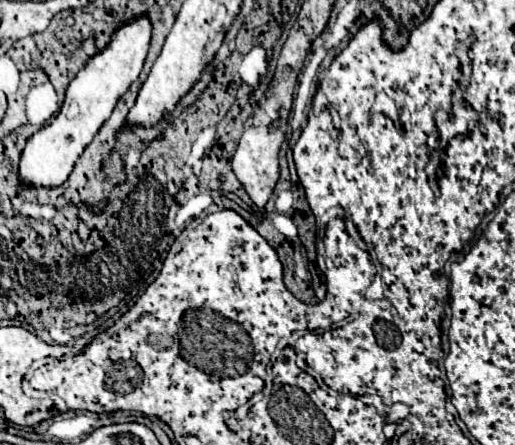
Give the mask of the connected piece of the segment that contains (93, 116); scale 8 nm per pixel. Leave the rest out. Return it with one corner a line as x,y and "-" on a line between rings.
141,16
119,26
109,46
87,62
85,70
81,70
81,74
77,74
77,78
67,86
63,106
59,114
53,118
53,122
39,128
27,140
19,162
19,180
23,186
57,188
69,178
81,152
99,132
103,122
111,116
121,94
125,94
127,88
139,78
139,72
147,58
149,40
151,22
145,16

